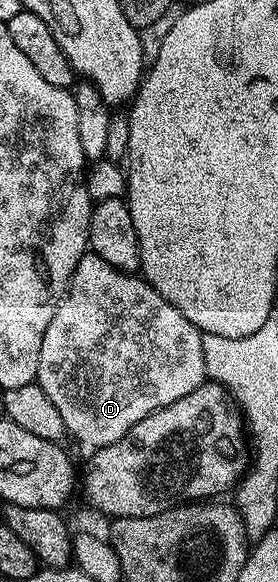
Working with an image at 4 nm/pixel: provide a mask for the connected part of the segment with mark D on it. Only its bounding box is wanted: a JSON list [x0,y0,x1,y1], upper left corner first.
[35,250,207,450]

